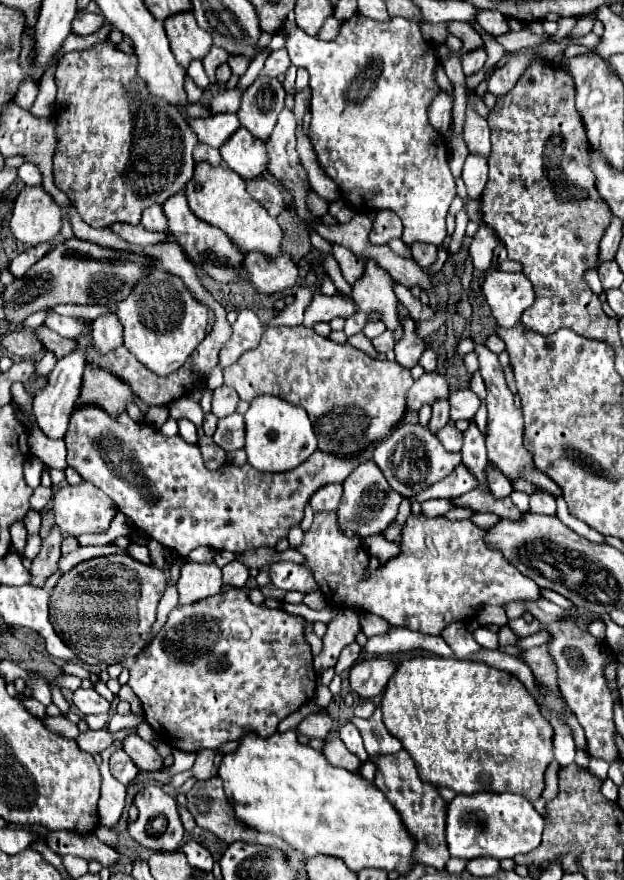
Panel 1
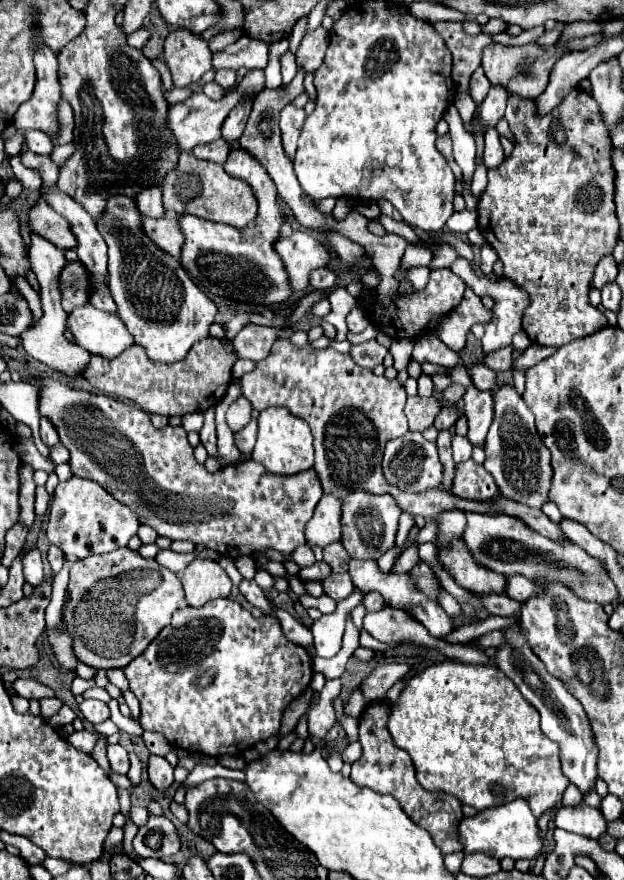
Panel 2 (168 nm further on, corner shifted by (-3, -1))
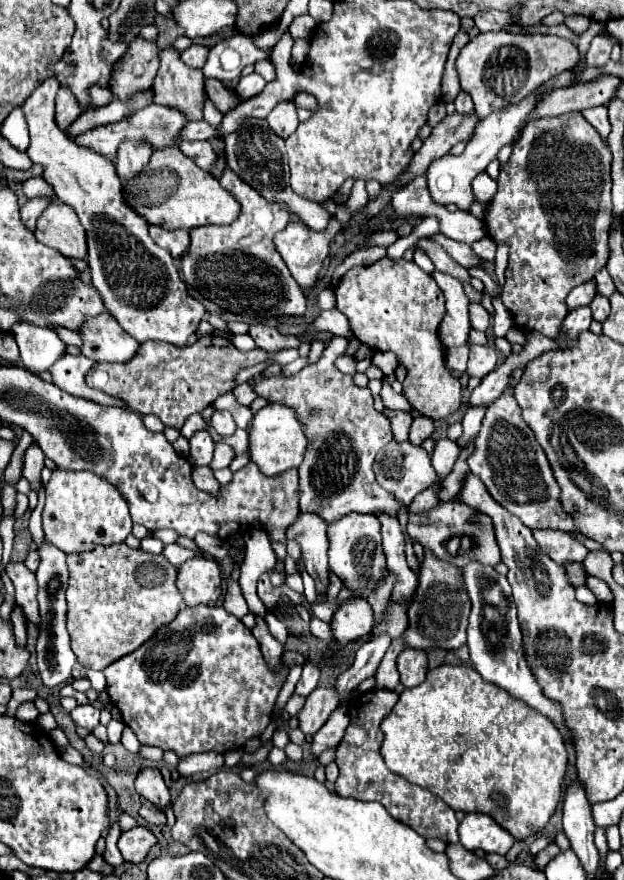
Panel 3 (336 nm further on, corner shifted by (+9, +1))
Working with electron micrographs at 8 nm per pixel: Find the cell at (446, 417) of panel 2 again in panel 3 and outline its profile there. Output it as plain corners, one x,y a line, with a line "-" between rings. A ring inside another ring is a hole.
415,415
411,423
411,431
409,431
409,443
421,445
425,439
431,437
431,433
433,433
433,421
429,417

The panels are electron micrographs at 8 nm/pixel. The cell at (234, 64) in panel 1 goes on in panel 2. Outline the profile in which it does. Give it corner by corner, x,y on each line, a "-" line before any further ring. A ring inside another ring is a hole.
239,37
223,51
213,55
213,69
265,69
267,65
267,43
253,37

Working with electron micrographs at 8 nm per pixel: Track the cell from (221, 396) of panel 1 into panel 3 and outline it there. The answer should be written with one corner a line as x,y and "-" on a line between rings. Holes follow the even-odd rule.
215,411
213,419
211,419
211,427
213,427
221,437
229,437
229,435
233,435
235,429
237,429
237,425
235,425
235,421
233,421
233,417
231,417
229,411

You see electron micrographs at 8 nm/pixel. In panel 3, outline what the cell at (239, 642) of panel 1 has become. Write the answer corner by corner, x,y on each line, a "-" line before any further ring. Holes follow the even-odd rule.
195,607
191,627
173,621
103,673
107,677
107,695
111,703
119,709
123,723
133,729
139,743
173,751
179,759
203,751
237,751
251,737
261,735
271,721
271,709
287,677
287,669
281,673
269,671
259,641
223,607

